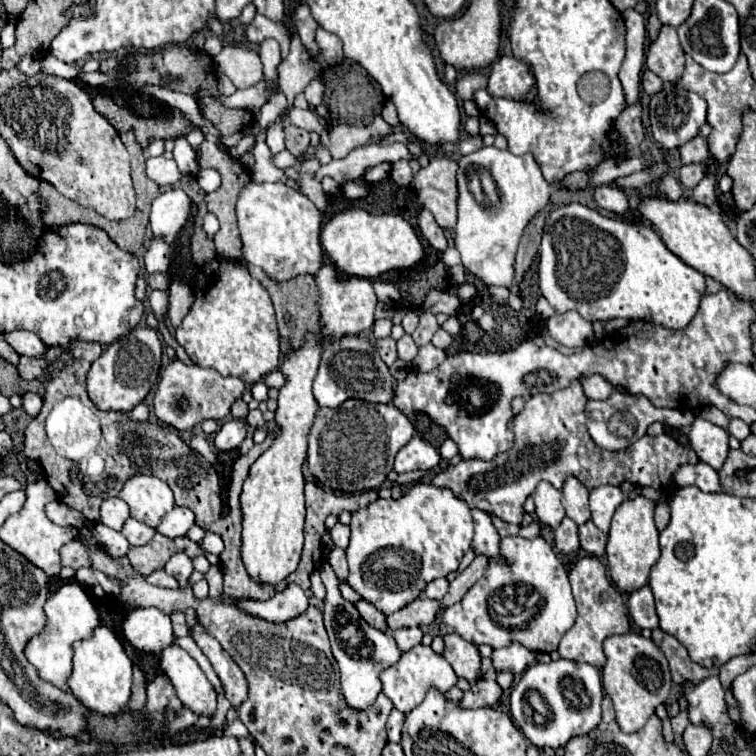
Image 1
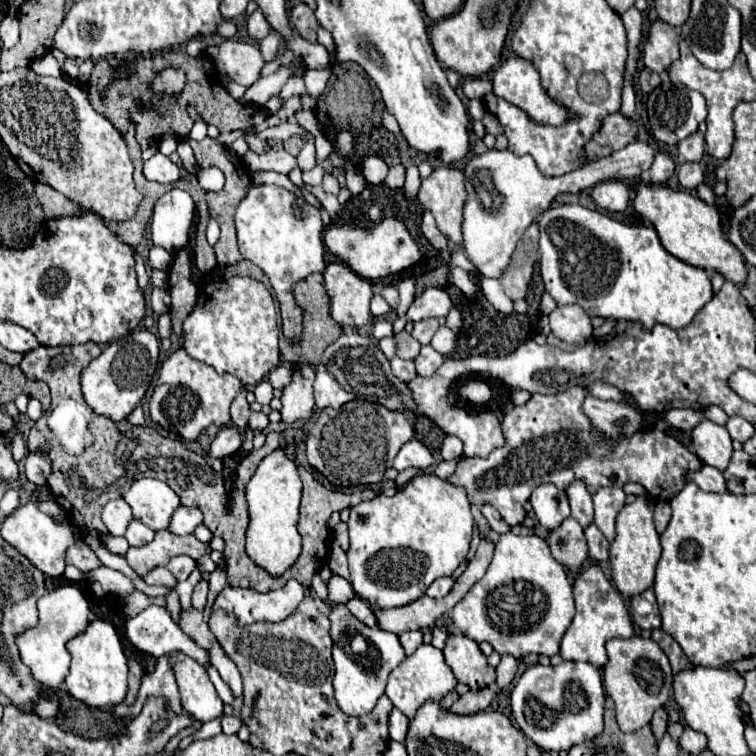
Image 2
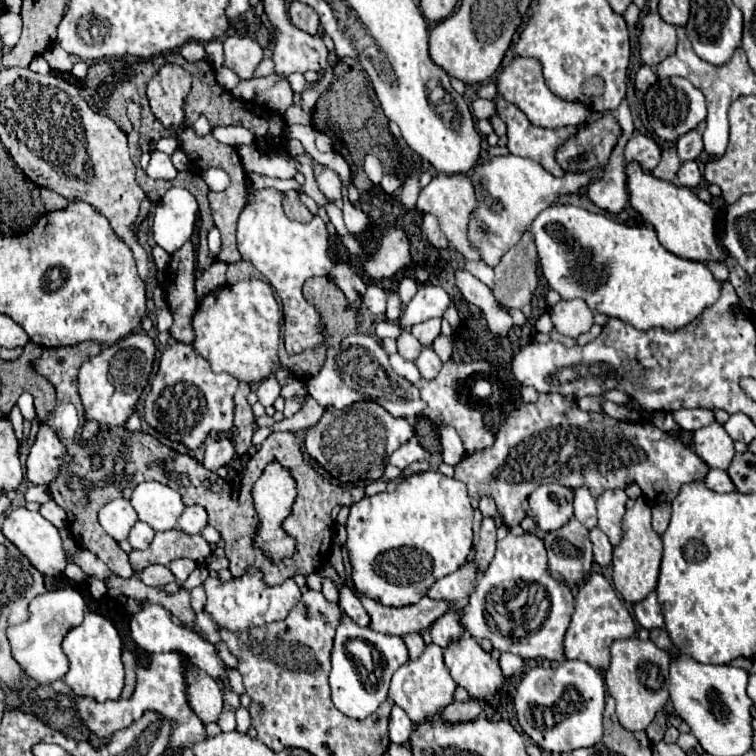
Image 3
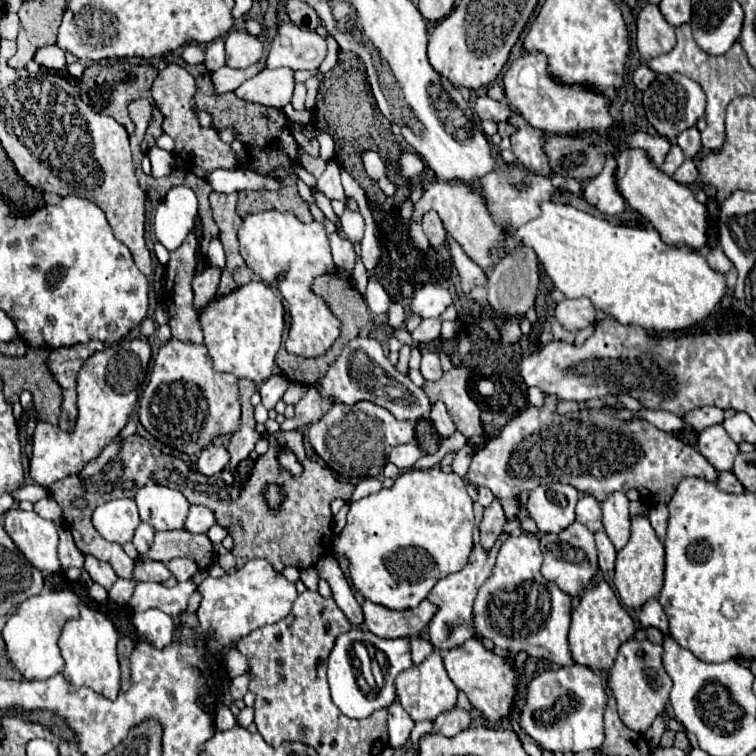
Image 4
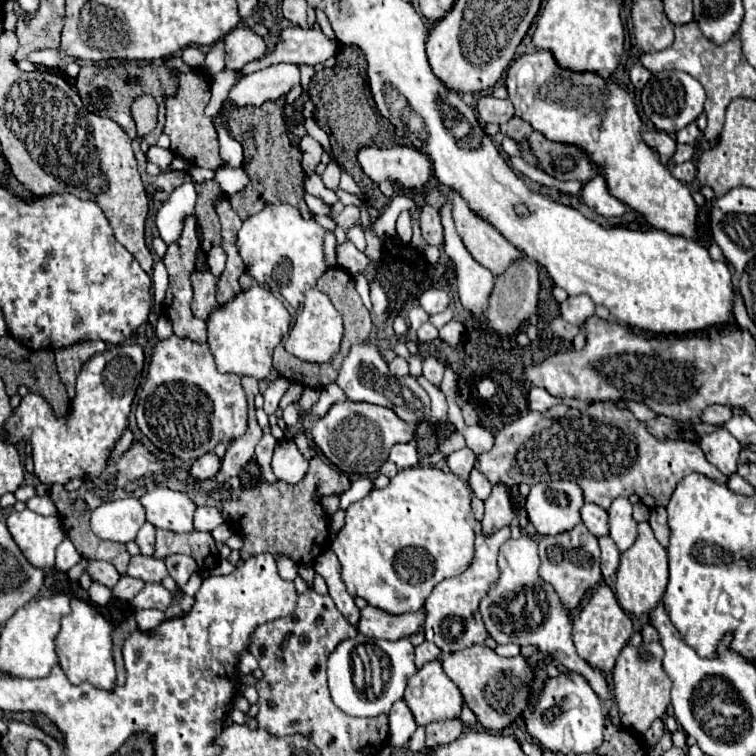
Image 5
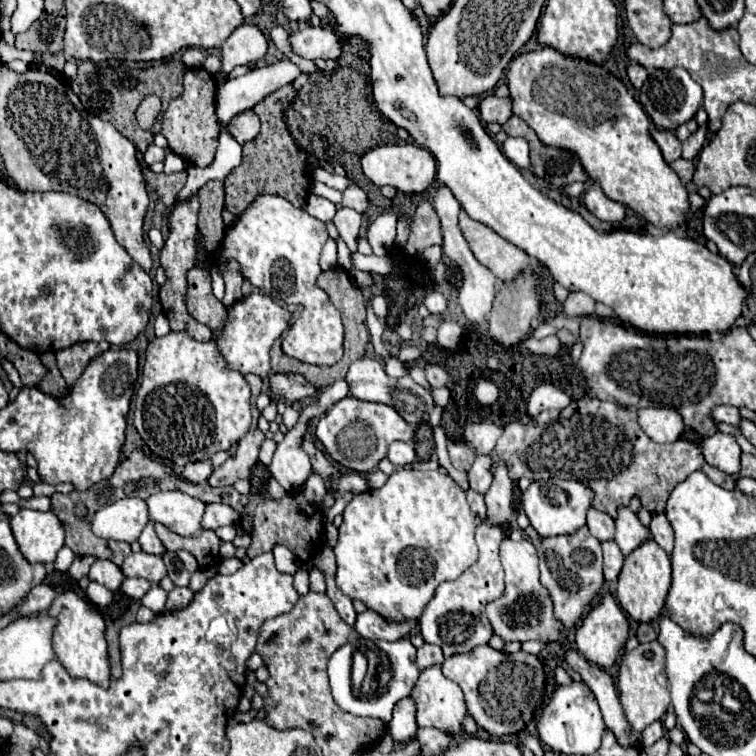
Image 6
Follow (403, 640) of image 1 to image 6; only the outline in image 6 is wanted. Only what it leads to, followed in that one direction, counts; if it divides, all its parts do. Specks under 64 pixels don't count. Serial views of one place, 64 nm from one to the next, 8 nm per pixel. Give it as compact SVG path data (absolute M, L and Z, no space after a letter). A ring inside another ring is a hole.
M424 644L422 648L418 648L418 656L416 656L418 670L424 670L432 664L442 664L442 662L444 662L442 650L436 644Z

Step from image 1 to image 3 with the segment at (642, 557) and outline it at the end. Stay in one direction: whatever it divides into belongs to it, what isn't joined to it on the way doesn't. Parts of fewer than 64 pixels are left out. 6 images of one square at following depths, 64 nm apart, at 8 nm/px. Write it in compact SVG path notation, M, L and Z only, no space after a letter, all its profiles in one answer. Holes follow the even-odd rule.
M640 496L634 500L634 506L626 510L622 518L622 540L618 546L614 546L612 552L612 582L626 602L634 604L646 598L656 588L660 560L662 560L662 540L650 524L650 504Z

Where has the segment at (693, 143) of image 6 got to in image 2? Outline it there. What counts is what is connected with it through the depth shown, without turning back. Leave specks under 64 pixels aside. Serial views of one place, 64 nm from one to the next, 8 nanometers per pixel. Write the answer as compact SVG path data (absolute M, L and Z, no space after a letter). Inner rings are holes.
M658 152L656 160L652 162L652 168L636 176L636 180L640 180L642 184L664 184L672 176L674 168L674 160L666 152Z

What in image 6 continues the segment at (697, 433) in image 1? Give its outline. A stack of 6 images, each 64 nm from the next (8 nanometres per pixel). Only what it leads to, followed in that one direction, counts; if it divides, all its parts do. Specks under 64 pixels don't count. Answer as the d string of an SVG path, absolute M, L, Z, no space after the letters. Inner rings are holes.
M716 432L702 442L702 454L708 464L734 476L740 470L740 446L732 434Z

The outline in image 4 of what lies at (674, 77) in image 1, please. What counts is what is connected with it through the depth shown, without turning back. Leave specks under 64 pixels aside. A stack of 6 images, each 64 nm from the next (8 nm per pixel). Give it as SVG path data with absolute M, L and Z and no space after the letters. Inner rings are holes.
M646 4L638 12L638 50L644 60L652 60L670 52L676 44L674 26L670 26L664 16L660 14L658 6Z

